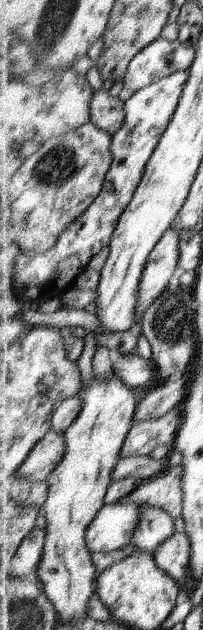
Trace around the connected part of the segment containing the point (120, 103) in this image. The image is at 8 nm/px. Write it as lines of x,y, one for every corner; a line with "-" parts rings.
101,89
96,93
93,101
92,122
96,122
98,127
104,128
115,136
126,123
126,104
124,99
112,97
110,93

